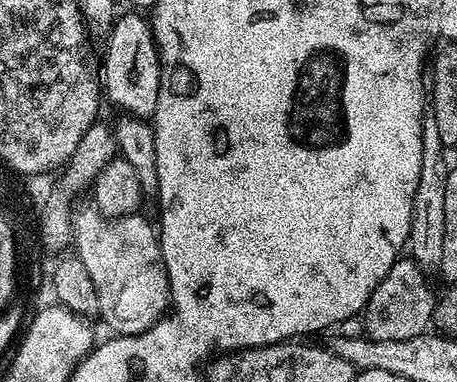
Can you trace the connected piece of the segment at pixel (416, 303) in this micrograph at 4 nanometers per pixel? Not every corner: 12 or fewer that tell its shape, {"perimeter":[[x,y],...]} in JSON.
{"perimeter":[[409,256],[364,308],[373,340],[411,340],[433,320],[435,293]]}

